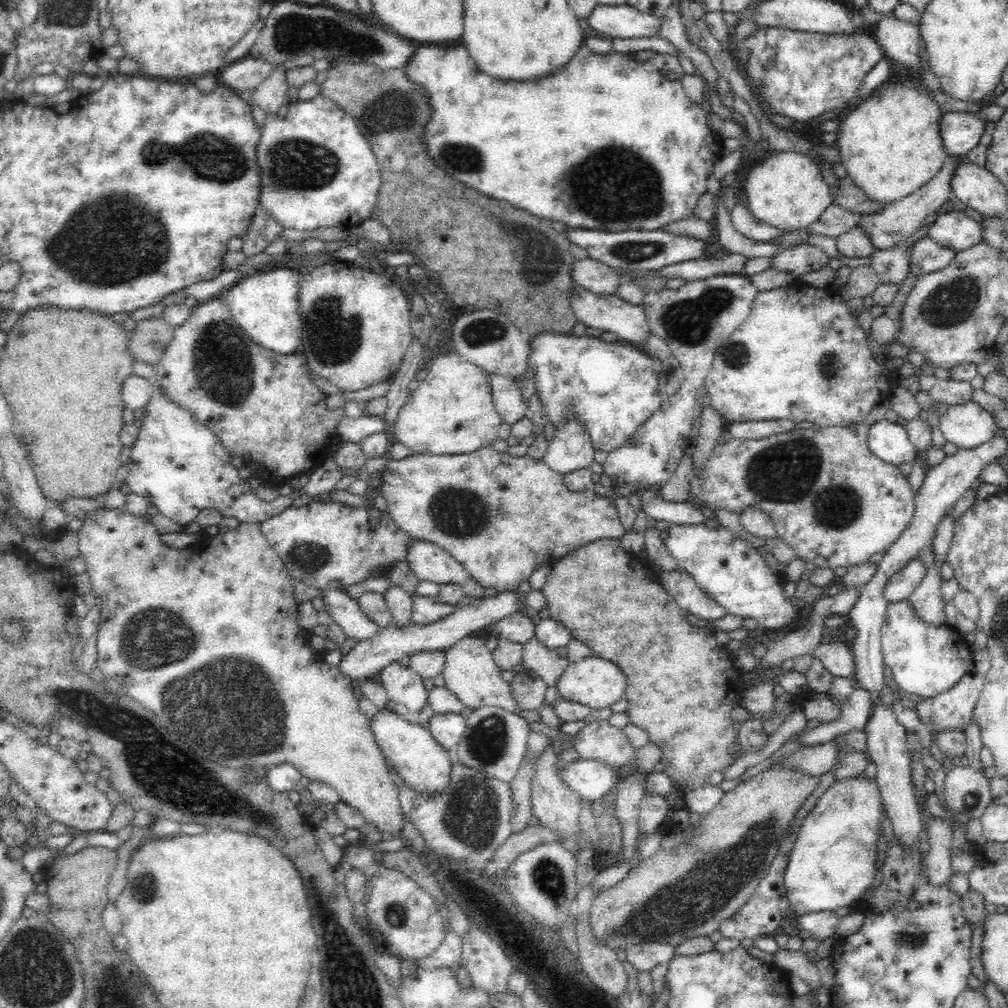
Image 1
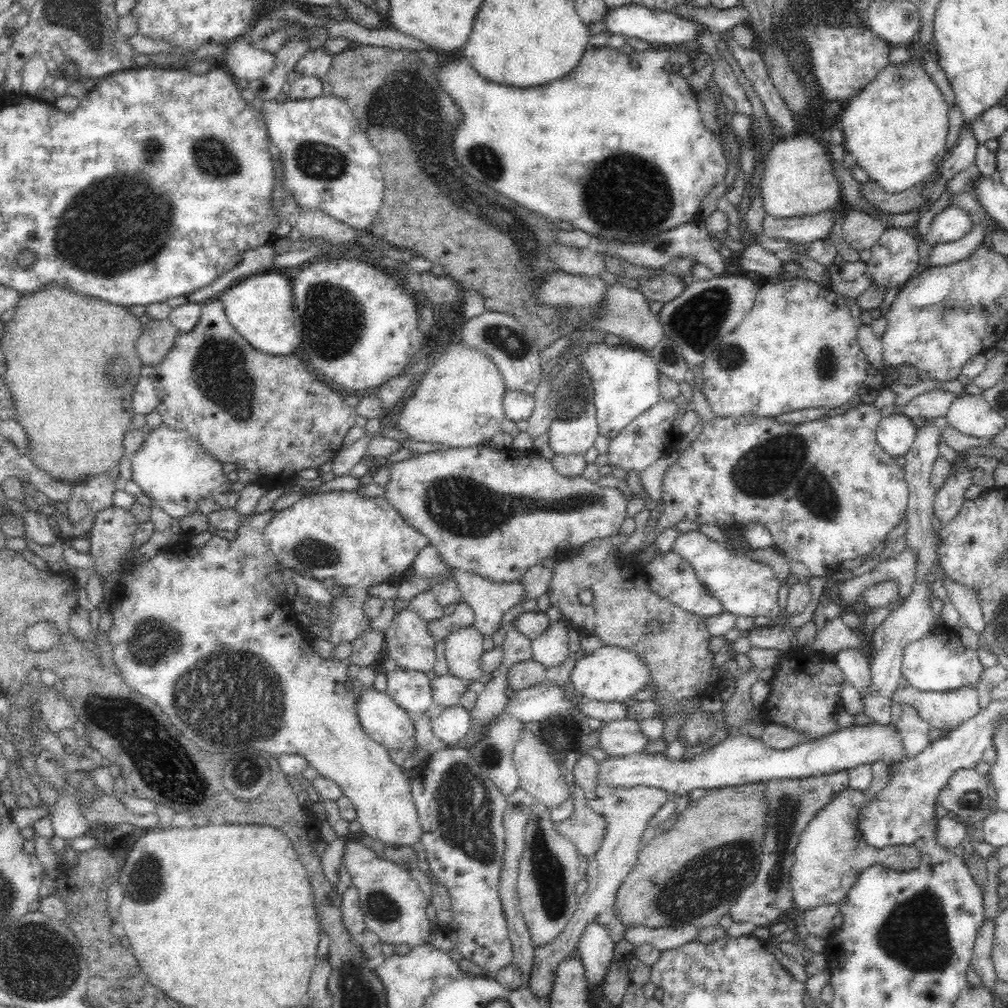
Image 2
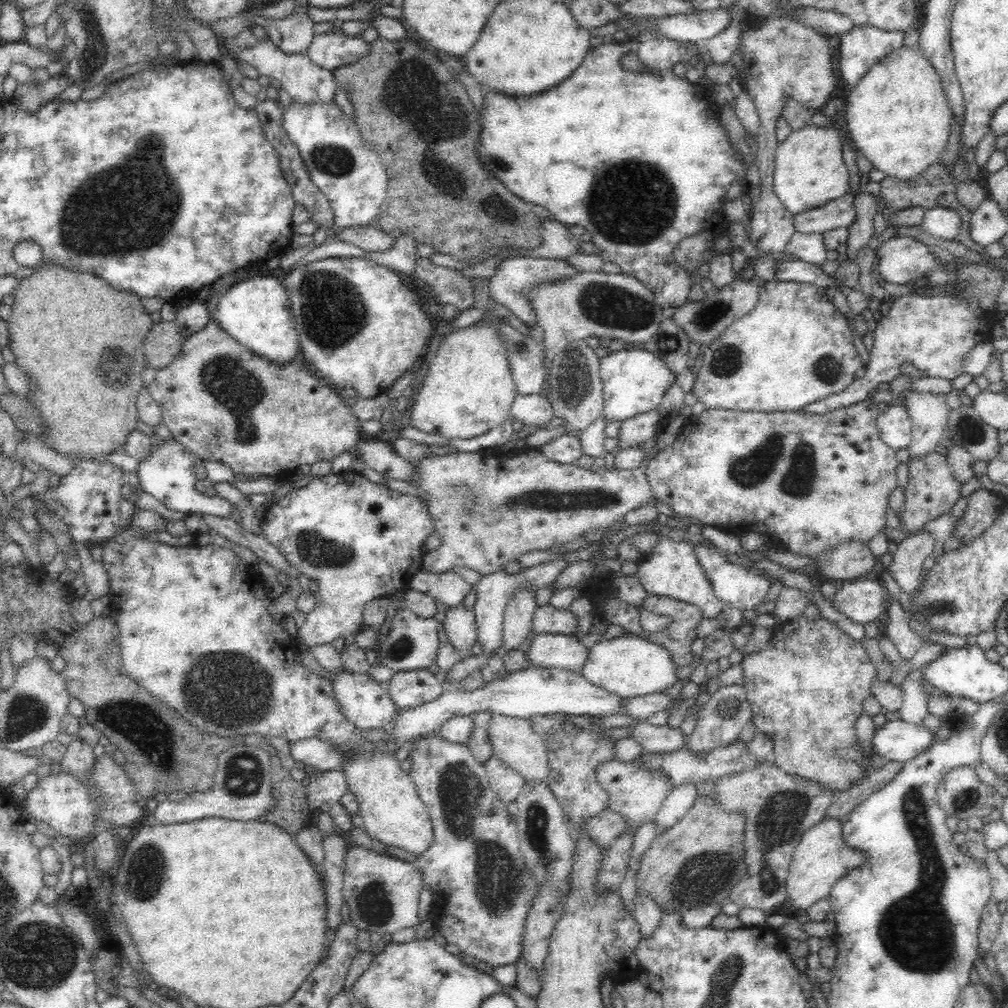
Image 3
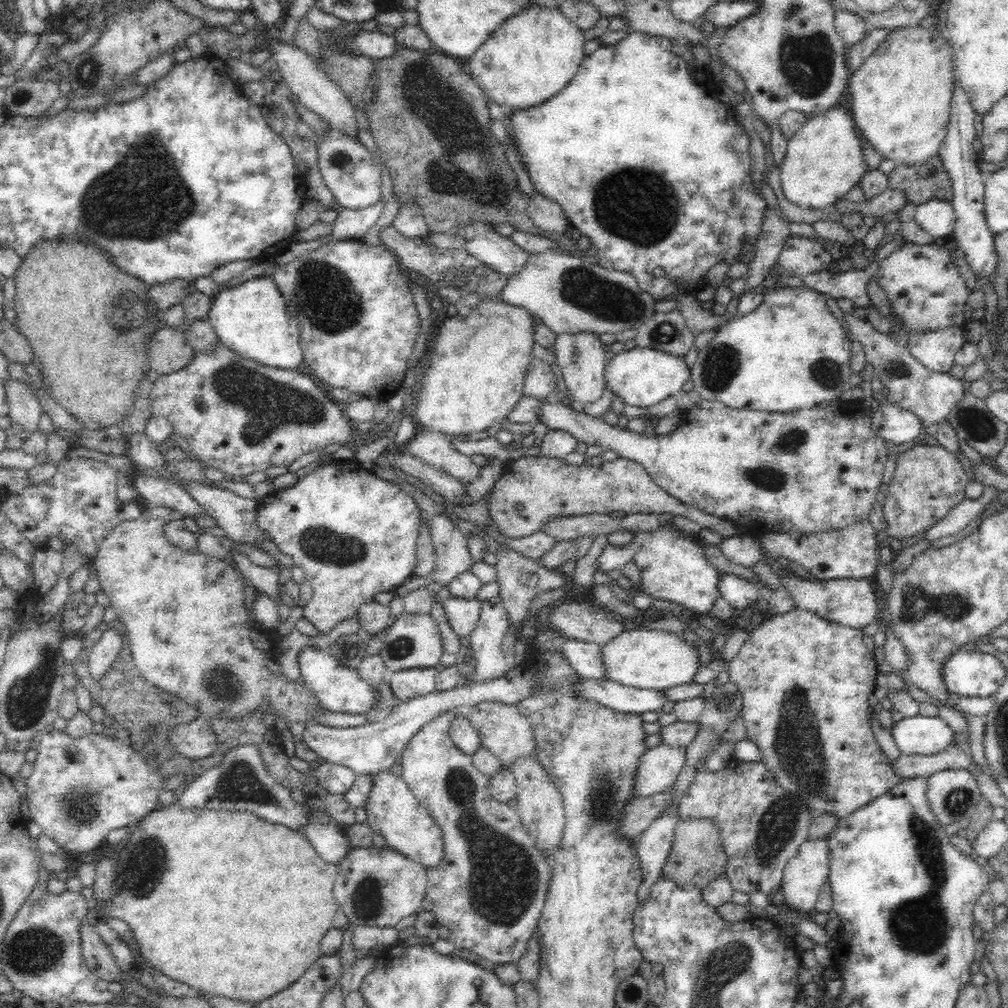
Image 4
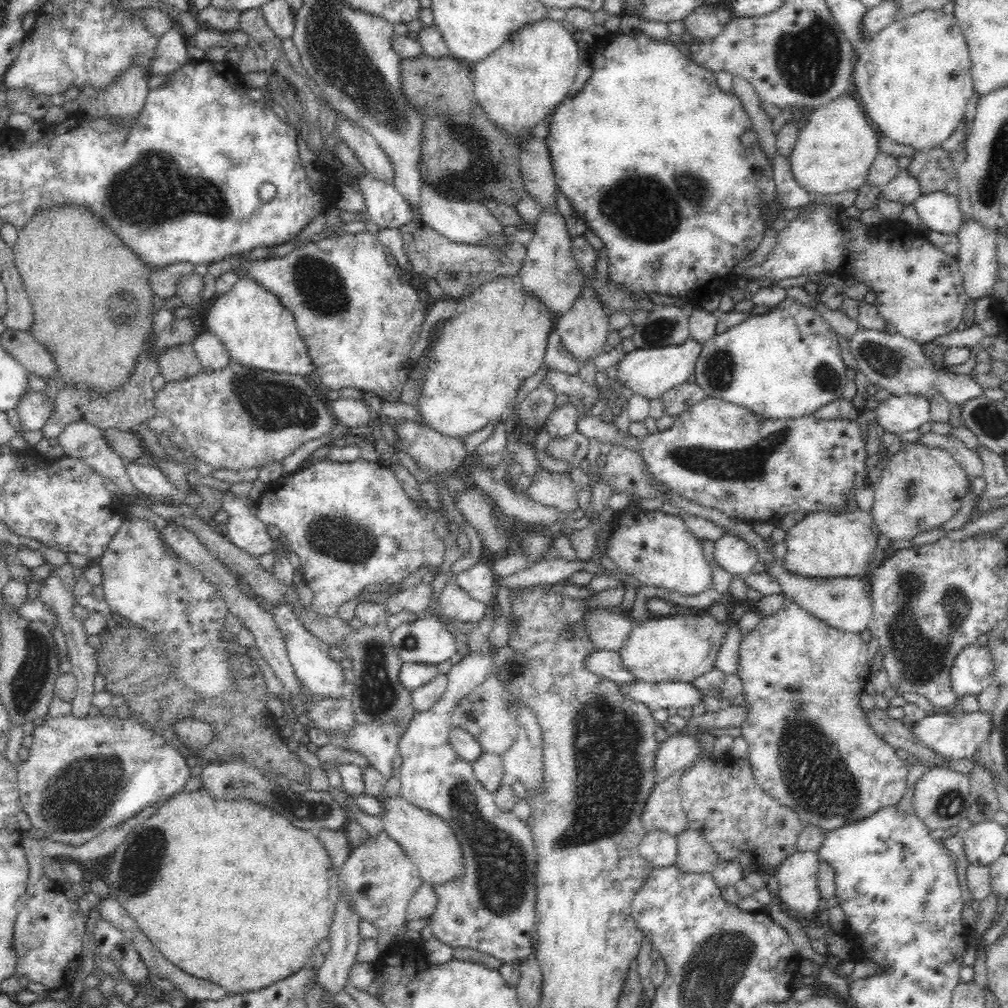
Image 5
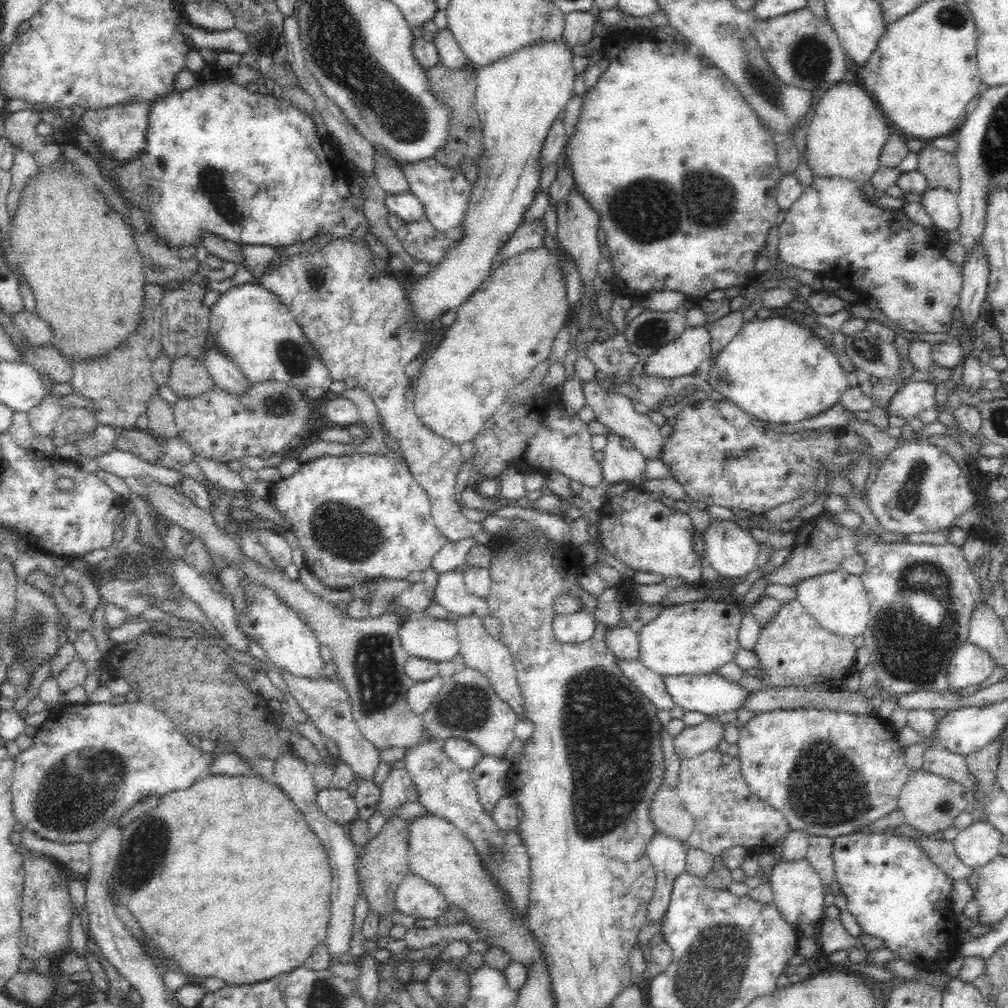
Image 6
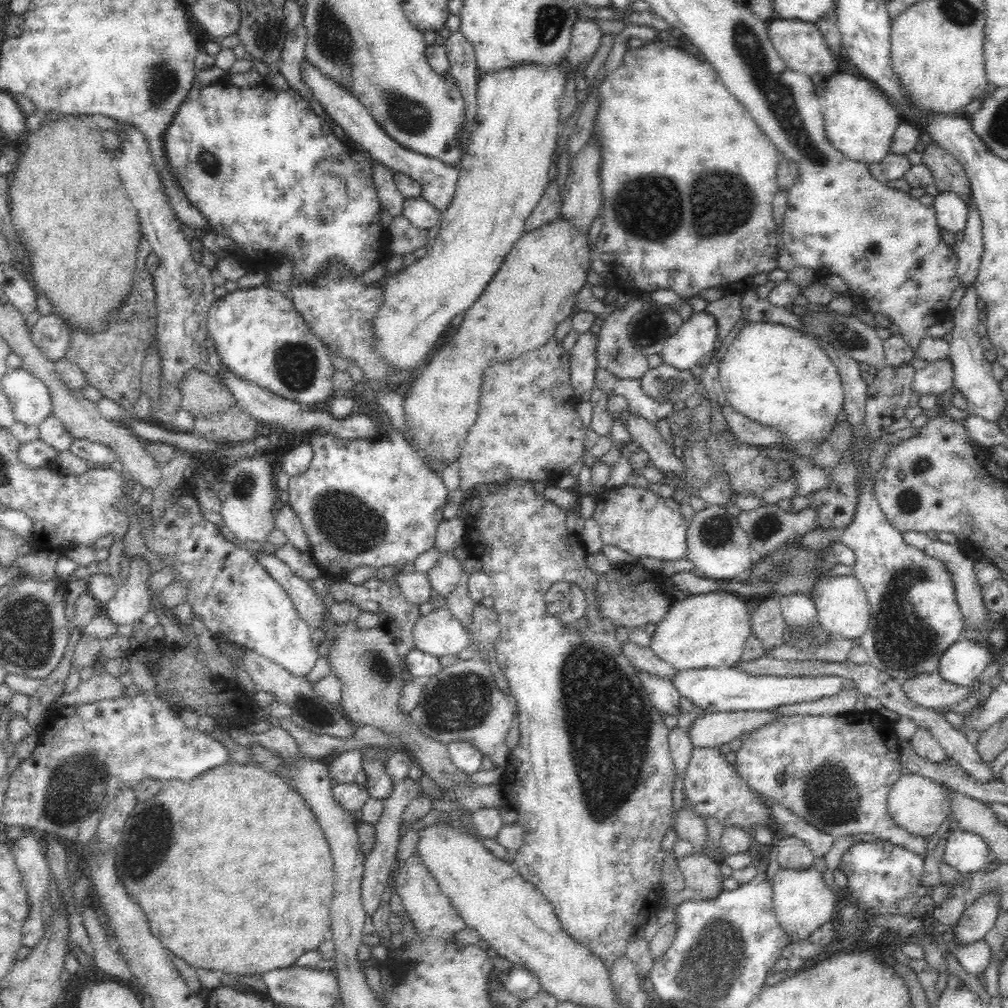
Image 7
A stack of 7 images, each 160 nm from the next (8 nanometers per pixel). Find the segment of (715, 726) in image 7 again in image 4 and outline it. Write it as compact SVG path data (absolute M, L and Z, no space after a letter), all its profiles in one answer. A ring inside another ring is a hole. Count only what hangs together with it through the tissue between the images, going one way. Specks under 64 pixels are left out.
M666 744L646 749L635 773L632 798L651 797L669 790L686 761L684 747Z

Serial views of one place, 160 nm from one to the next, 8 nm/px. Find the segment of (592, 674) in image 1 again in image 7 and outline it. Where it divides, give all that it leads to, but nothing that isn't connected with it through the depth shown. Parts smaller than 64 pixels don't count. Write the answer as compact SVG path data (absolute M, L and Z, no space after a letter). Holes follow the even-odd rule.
M724 591L698 593L676 601L650 636L654 656L677 671L726 668L741 660L744 644L751 632L751 615L746 611L746 599Z

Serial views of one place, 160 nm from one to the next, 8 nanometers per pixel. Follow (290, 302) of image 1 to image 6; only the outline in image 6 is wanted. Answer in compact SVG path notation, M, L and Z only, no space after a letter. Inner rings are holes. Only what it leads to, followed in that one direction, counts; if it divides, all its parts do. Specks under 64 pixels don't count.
M260 284L233 285L225 294L220 295L218 301L211 306L208 332L214 338L213 344L216 349L238 366L251 383L260 382L260 380L278 380L301 390L307 398L317 398L317 401L319 397L329 392L328 387L332 379L330 379L328 369L302 333L302 329L294 321L290 309L281 303L276 294Z

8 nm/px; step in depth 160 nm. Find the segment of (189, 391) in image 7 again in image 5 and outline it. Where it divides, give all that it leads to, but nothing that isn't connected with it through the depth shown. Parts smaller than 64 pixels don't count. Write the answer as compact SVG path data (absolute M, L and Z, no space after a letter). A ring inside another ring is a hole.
M192 342L165 349L155 358L159 373L162 373L167 382L194 376L203 369Z

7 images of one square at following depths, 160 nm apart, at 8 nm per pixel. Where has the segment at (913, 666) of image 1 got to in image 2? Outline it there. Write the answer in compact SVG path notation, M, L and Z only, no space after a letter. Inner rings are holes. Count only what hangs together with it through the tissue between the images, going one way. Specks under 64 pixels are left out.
M938 628L902 648L901 676L908 686L920 692L952 691L966 684L978 684L985 669L979 662L977 650L963 645L956 629Z

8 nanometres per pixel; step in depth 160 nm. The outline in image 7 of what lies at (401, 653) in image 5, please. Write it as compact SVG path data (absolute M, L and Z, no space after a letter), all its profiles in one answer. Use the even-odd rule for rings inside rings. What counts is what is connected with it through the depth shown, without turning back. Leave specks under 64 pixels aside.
M446 606L421 615L412 632L414 649L438 658L456 655L469 646L464 625L460 625Z

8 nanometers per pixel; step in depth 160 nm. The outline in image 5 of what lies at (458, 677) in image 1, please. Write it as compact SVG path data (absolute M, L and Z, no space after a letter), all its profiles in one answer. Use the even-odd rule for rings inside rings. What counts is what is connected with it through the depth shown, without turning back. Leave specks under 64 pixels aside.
M449 580L444 587L444 590L439 596L439 610L441 614L444 614L448 618L448 622L454 624L454 622L476 622L478 619L482 618L485 613L488 612L490 605L485 605L483 602L478 602L470 598L470 595L466 594L458 586L457 581Z

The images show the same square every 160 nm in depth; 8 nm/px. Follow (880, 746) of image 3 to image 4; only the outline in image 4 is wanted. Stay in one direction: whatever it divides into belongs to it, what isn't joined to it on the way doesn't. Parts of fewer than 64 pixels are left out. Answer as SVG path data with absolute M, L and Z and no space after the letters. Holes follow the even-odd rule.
M940 716L904 717L890 732L900 753L910 756L940 753L954 742L952 730Z

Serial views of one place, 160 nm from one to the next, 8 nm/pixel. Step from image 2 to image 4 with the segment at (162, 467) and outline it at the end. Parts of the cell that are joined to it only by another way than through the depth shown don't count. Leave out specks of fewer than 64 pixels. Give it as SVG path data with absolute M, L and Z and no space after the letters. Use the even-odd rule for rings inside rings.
M164 461L164 468L160 468L160 471L163 469L170 474L170 477L164 477L164 479L168 479L168 481L172 481L178 487L186 490L186 493L190 494L202 508L205 508L207 514L216 520L217 526L224 529L227 538L235 542L260 544L260 536L263 533L257 521L257 510L260 504L254 502L254 500L248 500L248 498L240 498L240 496L236 496L230 490L219 490L215 486L201 486L197 481L179 478L179 471L175 461Z

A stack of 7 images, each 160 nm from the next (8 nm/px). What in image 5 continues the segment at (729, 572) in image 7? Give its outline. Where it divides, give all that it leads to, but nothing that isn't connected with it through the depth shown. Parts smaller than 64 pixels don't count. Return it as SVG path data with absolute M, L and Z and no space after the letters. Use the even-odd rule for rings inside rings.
M723 534L715 542L715 562L732 575L744 576L756 566L756 551L745 540Z

